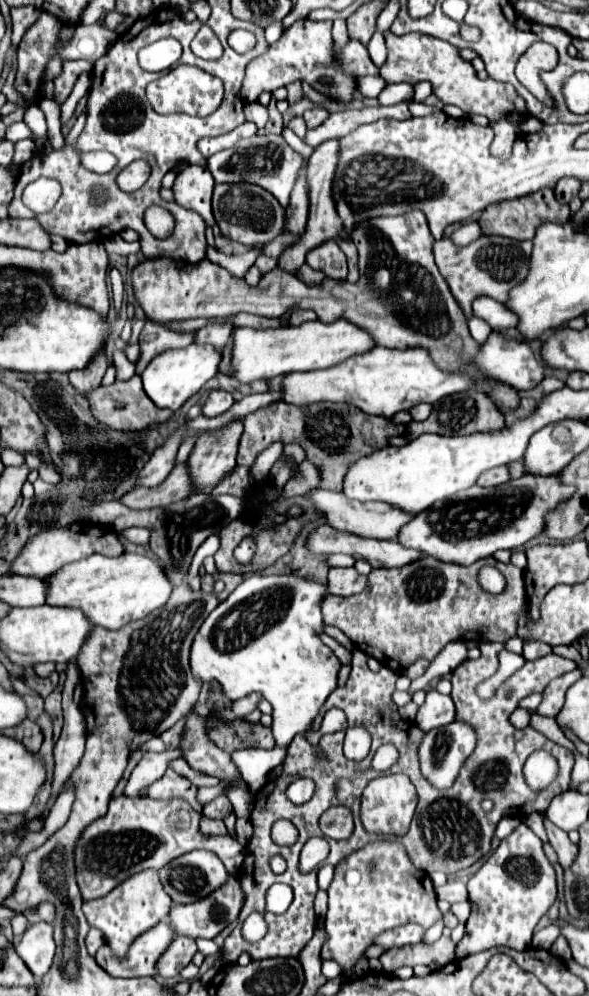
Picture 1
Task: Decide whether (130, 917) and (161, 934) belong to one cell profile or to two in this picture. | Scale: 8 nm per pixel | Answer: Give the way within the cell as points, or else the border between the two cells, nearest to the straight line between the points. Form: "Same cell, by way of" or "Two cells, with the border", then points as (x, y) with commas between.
Two cells, with the border (129, 948), (141, 934), (153, 929), (153, 926), (156, 926), (161, 920), (168, 919)

